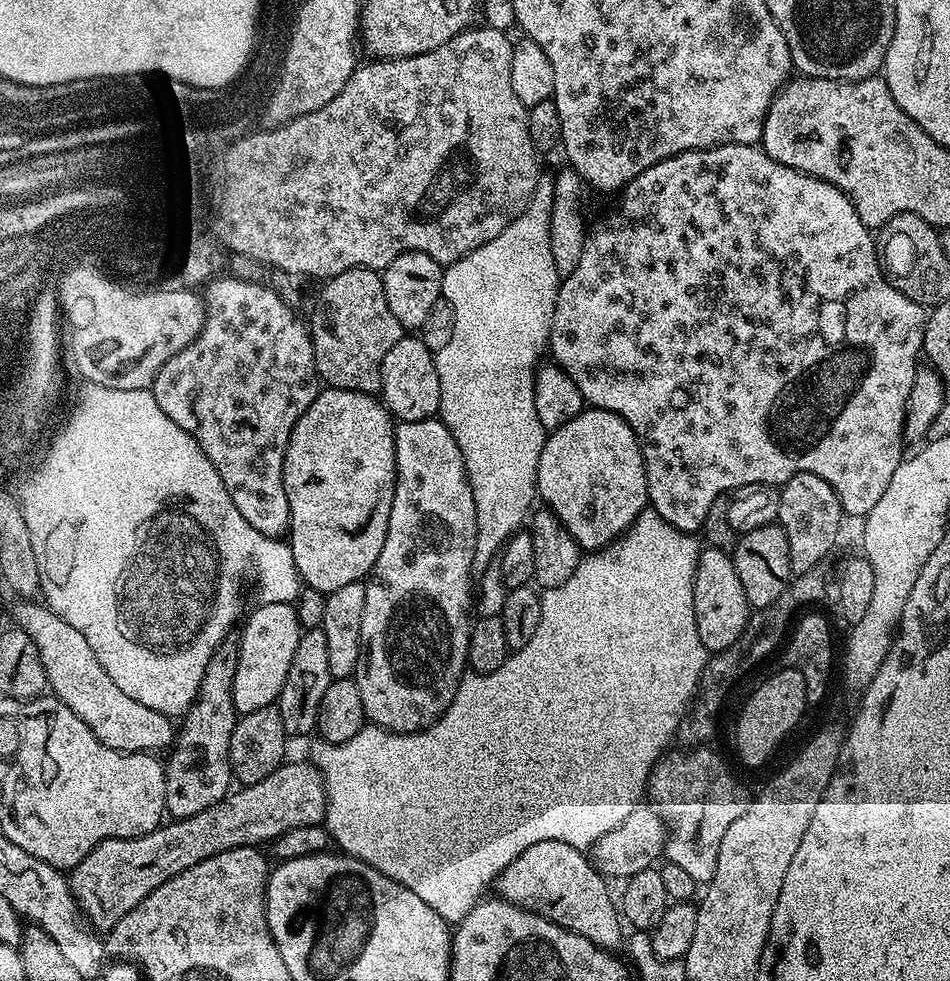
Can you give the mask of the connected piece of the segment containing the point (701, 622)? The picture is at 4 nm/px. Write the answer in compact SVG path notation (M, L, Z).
M705 547L698 558L698 566L694 570L694 618L698 622L698 638L702 638L702 646L709 653L726 650L747 624L750 609L746 590L742 590L742 581L738 578L738 570L734 566L731 555L722 549Z

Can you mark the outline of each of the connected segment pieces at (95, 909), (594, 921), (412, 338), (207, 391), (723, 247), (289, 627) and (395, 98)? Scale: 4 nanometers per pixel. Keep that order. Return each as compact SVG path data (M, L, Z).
M285 762L278 770L274 770L274 774L262 778L262 782L237 787L214 806L190 818L161 823L160 827L145 836L135 836L129 840L103 840L97 848L90 850L90 854L86 854L86 858L82 858L82 862L78 862L76 868L71 869L70 885L73 898L87 923L93 929L107 934L115 924L123 921L126 914L130 914L130 910L134 910L134 906L138 906L138 902L142 902L142 898L162 886L162 882L166 882L170 877L182 874L190 866L198 866L198 862L214 854L222 854L231 848L264 846L286 830L294 830L294 826L321 823L327 809L328 795L324 789L322 774L316 769L316 765L311 762Z
M538 842L522 850L522 854L500 872L494 888L500 891L497 892L499 899L509 900L561 928L578 933L605 951L616 952L623 947L626 932L622 930L624 924L607 884L607 879L581 849L566 842Z
M405 334L382 358L380 367L379 399L389 416L397 421L431 420L440 411L440 387L438 386L438 370L436 357L431 350L423 344L419 335Z
M224 274L219 278L207 281L202 292L204 301L204 325L202 330L194 338L194 342L190 342L190 346L186 346L178 354L174 354L174 358L167 360L156 371L156 377L150 391L154 394L158 406L162 406L162 410L166 410L166 418L178 422L178 426L182 426L182 430L186 430L186 434L193 436L198 442L198 446L202 446L202 450L206 454L206 458L210 458L214 470L218 470L230 498L234 498L234 506L238 506L238 512L242 514L242 518L246 518L246 522L250 522L250 526L254 526L263 536L280 538L288 532L288 523L290 522L290 502L286 498L286 486L282 478L286 446L290 442L290 434L294 430L298 418L302 418L306 406L310 406L310 402L314 402L318 391L318 377L316 375L312 338L305 321L303 324L296 317L299 315L280 297L280 293L275 287L267 288L266 285L267 283L264 282L239 280L239 278L231 274Z
M720 144L716 148L699 148L693 152L683 152L677 156L671 156L646 170L642 170L642 174L638 174L629 184L619 189L619 196L620 201L593 228L591 225L582 246L580 261L573 272L565 275L560 281L548 348L550 349L550 356L552 352L551 359L572 379L574 386L578 386L578 390L591 407L618 414L636 431L636 438L640 442L640 449L644 455L644 473L648 483L648 502L651 511L658 513L662 518L666 518L666 522L670 522L670 526L674 526L683 532L695 533L698 526L703 525L704 519L710 511L711 503L715 499L723 497L725 494L731 494L737 488L750 486L751 484L783 486L794 474L809 472L810 474L818 474L818 478L830 482L830 486L838 494L841 509L847 515L849 512L850 515L857 516L857 518L868 516L870 510L874 510L874 505L878 503L878 498L882 498L882 494L886 494L886 486L890 486L890 478L894 478L894 470L898 470L901 459L905 455L906 398L910 398L910 390L914 386L914 374L918 367L916 359L921 359L922 356L926 308L925 305L916 304L910 298L906 298L906 294L899 292L888 281L880 263L880 254L873 233L862 222L862 218L858 218L854 206L848 201L848 195L835 188L833 184L828 184L826 181L813 176L807 176L804 172L794 170L790 166L782 166L778 162L774 162L774 158L770 158L764 152L763 147L751 144Z
M260 604L243 621L244 633L238 639L240 657L234 670L234 706L237 713L273 707L286 686L286 674L290 674L290 662L294 662L294 650L298 650L300 619L292 604Z
M487 26L469 27L467 30L458 33L450 38L444 45L438 46L437 49L430 50L429 53L418 54L417 56L398 57L396 59L375 59L370 64L361 63L353 72L352 77L346 82L346 86L342 86L342 90L330 102L326 102L324 108L314 110L305 116L294 118L288 124L278 124L270 126L264 134L253 137L252 140L239 142L236 148L229 152L228 163L224 165L224 181L222 183L221 195L218 198L218 210L220 217L214 224L214 232L222 241L223 246L229 253L237 256L249 256L255 260L260 260L269 269L281 268L284 274L295 274L300 276L324 276L323 278L331 278L342 274L351 268L375 268L383 270L390 262L394 262L394 258L398 258L403 252L424 252L430 258L434 258L441 266L453 264L456 260L461 260L466 254L470 254L478 246L482 246L490 238L498 238L498 234L502 234L502 230L506 230L506 226L510 226L510 222L514 222L514 218L518 218L526 210L526 206L532 199L528 196L532 190L532 183L541 183L540 164L536 148L532 144L530 138L530 130L528 129L528 108L518 100L518 95L514 94L513 83L511 81L511 56L514 45L513 38L508 32L500 32L497 28Z

